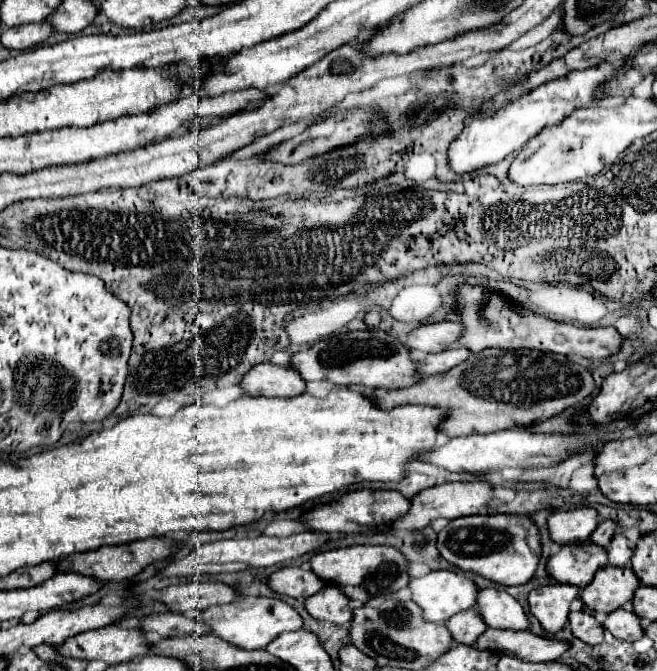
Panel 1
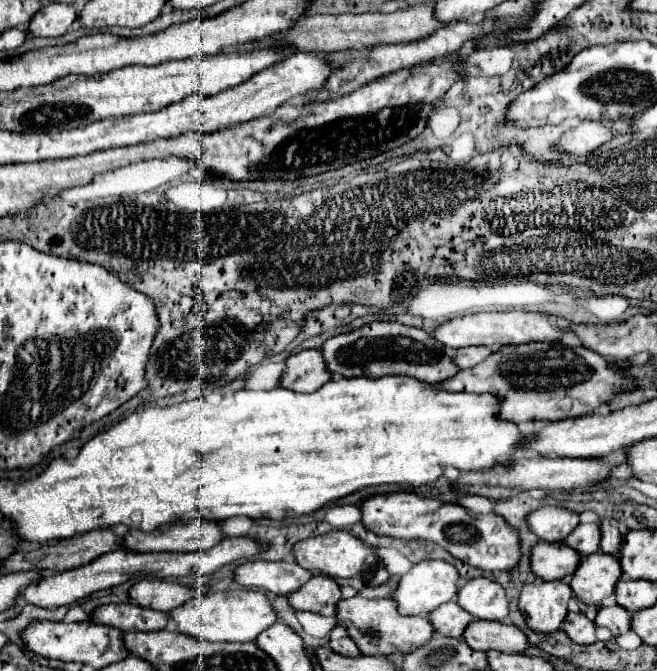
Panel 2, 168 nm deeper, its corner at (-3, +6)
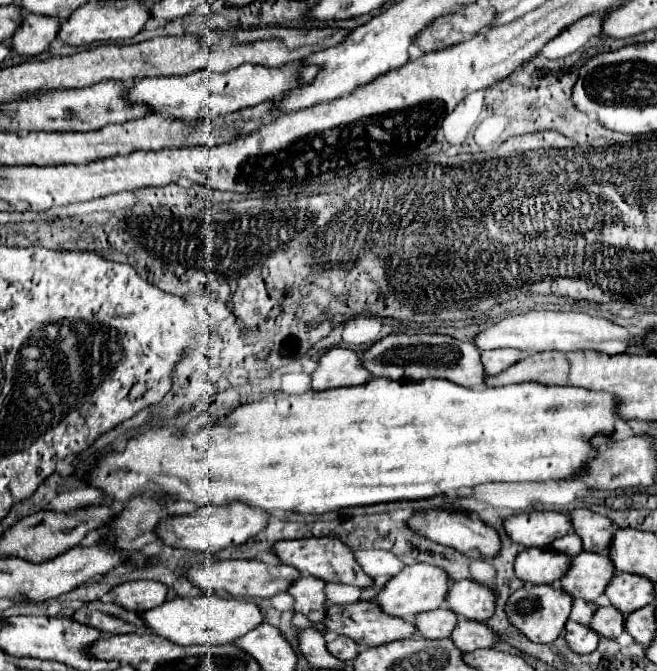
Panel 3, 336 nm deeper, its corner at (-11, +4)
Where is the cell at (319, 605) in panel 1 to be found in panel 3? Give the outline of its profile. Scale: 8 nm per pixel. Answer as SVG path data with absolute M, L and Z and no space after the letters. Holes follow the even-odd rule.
M301 575L295 585L289 587L289 593L295 597L295 611L309 617L313 623L319 623L327 615L327 595L325 585L321 579L311 575Z

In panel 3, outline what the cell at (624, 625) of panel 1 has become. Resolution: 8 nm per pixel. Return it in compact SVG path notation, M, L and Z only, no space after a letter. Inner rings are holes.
M599 607L595 611L589 627L609 639L617 639L625 631L623 629L623 615L619 611L615 611L615 607Z

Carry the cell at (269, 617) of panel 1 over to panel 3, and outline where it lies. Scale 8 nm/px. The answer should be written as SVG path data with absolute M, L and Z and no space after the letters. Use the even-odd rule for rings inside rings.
M199 595L199 597L173 597L163 605L139 613L141 619L151 627L159 637L169 639L177 645L223 645L233 643L239 635L259 627L265 621L261 609L253 601L245 599L225 599L217 595Z

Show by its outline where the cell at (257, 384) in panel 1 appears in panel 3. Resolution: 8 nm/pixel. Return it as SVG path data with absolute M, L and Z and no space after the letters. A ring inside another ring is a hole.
M331 347L319 357L317 369L311 373L311 389L325 391L335 387L351 387L367 383L369 379L371 373L361 367L357 353L343 347Z

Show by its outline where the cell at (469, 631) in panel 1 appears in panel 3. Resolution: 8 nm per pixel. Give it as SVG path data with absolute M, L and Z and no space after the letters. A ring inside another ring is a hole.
M447 607L421 613L415 619L417 635L421 635L425 639L451 637L451 631L455 629L455 621L459 621L459 617L451 609L447 609Z

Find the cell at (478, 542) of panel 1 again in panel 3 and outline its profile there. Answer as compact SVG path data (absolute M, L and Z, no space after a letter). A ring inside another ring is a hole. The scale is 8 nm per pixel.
M419 509L415 511L411 517L411 527L415 527L415 531L419 531L419 535L427 535L427 539L441 543L445 547L453 547L459 553L469 553L473 549L477 549L483 557L495 557L499 555L499 547L501 547L501 539L499 539L499 531L487 523L483 523L475 513L473 517L465 511L449 511L449 509Z

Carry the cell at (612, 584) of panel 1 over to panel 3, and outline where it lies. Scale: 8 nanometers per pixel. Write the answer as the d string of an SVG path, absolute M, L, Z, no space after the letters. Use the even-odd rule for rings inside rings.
M583 551L573 559L571 569L561 579L561 587L571 597L595 601L605 593L605 587L609 579L613 579L613 575L615 569L611 567L611 559L607 559L607 555Z

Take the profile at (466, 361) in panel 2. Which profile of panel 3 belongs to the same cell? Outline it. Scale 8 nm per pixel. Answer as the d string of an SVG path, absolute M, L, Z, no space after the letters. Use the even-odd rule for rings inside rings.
M493 349L493 351L481 351L481 363L485 367L487 375L495 375L505 371L507 367L515 365L523 357L517 349Z

